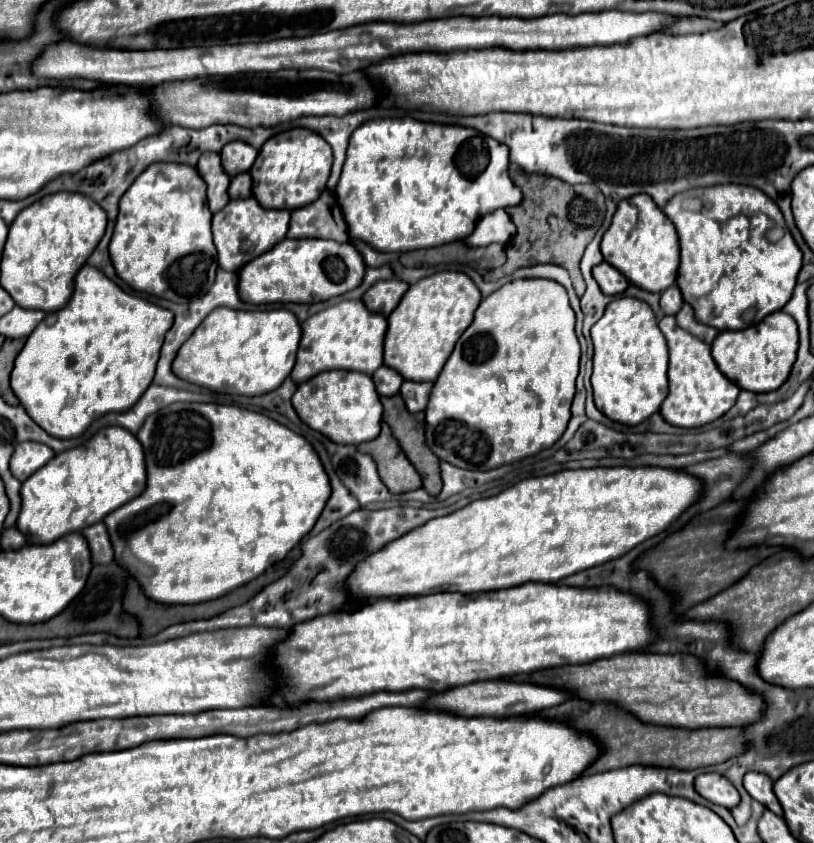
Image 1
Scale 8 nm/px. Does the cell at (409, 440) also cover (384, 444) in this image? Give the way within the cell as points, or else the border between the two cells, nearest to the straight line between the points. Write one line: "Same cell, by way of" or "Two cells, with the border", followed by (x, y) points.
Two cells, with the border (382, 422), (385, 422), (391, 428), (392, 434), (399, 442), (401, 449), (409, 458), (409, 461), (411, 461), (413, 467), (419, 472), (421, 478)

